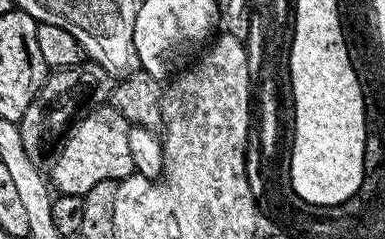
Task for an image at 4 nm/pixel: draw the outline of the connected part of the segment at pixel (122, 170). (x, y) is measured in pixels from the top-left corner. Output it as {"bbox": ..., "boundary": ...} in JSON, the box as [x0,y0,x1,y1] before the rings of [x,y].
{"bbox":[48,103,134,197],"boundary":[[[109,103],[101,105],[81,118],[62,142],[62,149],[52,162],[54,170],[48,173],[48,177],[53,188],[59,194],[67,193],[82,197],[88,191],[92,191],[96,183],[119,182],[131,176],[134,173],[132,150],[128,148],[131,128],[124,115],[120,115],[120,111],[116,111]]]}

